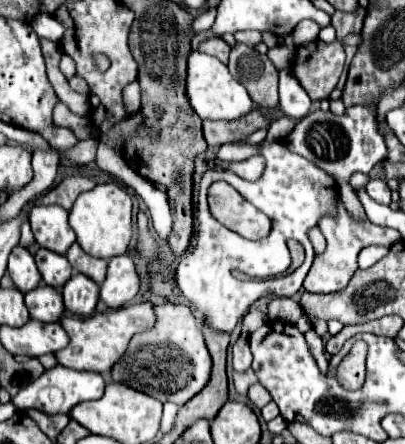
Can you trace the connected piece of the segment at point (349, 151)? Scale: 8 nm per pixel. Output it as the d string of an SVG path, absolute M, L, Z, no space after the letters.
M354 105L346 109L342 117L334 113L314 111L300 119L294 127L294 131L284 139L284 145L290 147L290 151L310 159L314 165L324 169L328 175L334 175L334 179L342 185L340 197L352 197L354 189L348 185L348 179L352 173L370 173L370 169L386 159L386 143L376 123L376 107L374 105Z

